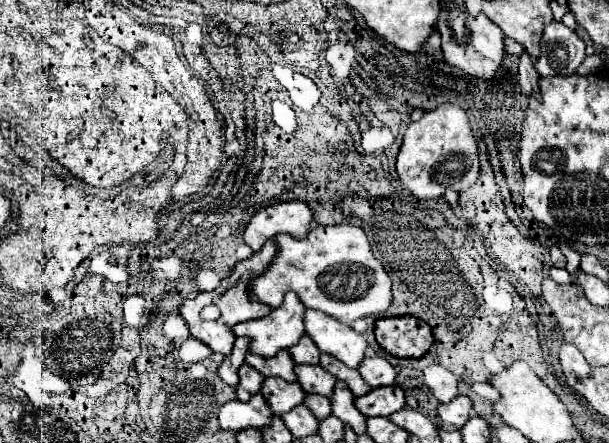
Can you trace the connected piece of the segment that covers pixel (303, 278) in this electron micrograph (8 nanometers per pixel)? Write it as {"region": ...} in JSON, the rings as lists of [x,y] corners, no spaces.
{"region":[[[352,224],[316,226],[304,240],[296,240],[288,234],[278,234],[276,242],[278,254],[274,262],[250,284],[256,298],[270,308],[278,308],[284,302],[284,294],[290,290],[300,296],[306,308],[330,314],[344,324],[352,324],[364,316],[378,316],[390,308],[390,276],[374,258],[362,228]]]}

